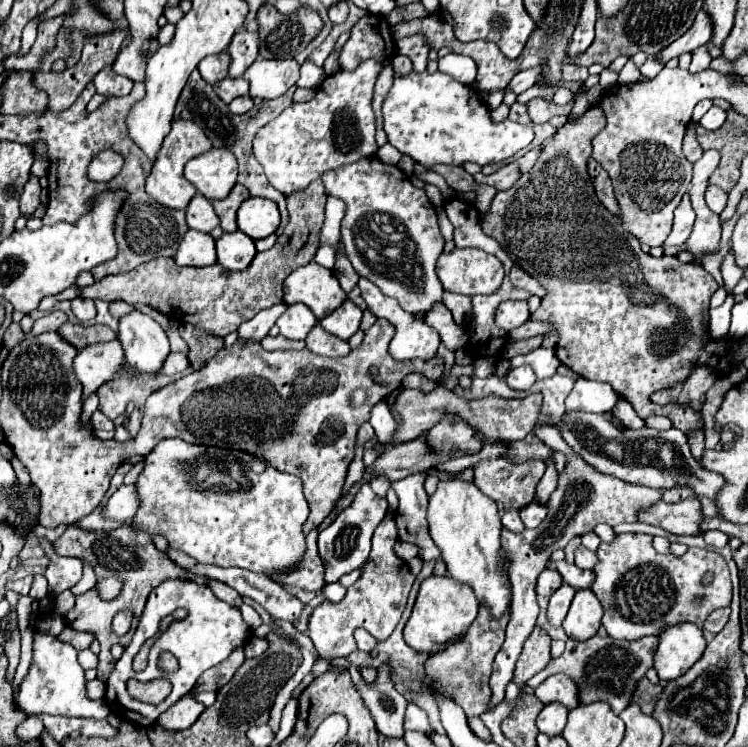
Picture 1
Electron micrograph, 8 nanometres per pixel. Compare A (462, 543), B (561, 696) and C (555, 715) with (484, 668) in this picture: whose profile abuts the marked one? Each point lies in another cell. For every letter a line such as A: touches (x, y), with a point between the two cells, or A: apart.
A: touches (490, 610)
B: apart
C: apart

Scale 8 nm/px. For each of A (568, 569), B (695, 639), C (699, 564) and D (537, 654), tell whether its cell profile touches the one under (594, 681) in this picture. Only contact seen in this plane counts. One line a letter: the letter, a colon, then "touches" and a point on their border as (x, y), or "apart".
A: apart
B: touches (654, 651)
C: touches (624, 639)
D: touches (541, 669)

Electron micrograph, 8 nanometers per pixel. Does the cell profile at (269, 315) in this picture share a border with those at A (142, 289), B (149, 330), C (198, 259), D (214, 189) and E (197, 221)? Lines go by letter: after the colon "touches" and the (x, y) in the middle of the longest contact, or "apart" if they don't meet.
A: touches (257, 313)
B: apart
C: apart
D: apart
E: apart

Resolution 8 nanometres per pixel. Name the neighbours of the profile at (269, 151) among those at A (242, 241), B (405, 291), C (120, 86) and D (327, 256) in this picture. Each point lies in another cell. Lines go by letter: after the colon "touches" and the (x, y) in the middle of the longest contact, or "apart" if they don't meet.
A: apart
B: touches (347, 164)
C: apart
D: apart

